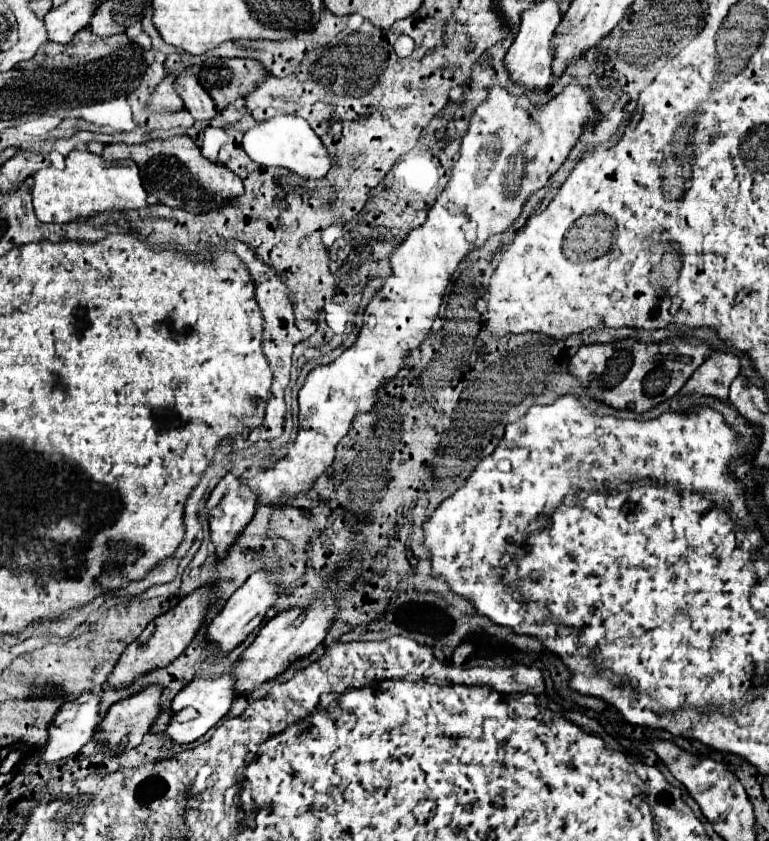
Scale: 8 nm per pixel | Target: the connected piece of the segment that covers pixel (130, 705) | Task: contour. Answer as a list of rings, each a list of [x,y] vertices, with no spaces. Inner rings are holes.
[[[152,684],[144,690],[140,690],[138,694],[126,698],[126,700],[120,700],[116,702],[106,718],[100,722],[98,726],[98,734],[96,734],[96,740],[102,740],[102,742],[108,742],[110,750],[112,752],[120,752],[122,748],[136,748],[144,736],[150,732],[150,726],[156,722],[156,718],[160,716],[162,708],[160,708],[160,696],[162,696],[164,688],[160,684]]]

